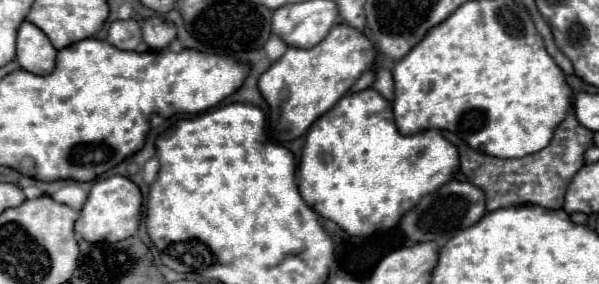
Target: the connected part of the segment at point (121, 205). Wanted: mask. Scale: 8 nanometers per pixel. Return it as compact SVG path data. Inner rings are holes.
M113 175L105 179L97 179L91 187L91 193L81 209L79 219L75 221L75 233L79 239L97 243L97 241L121 241L131 237L139 229L141 221L141 189L123 175Z

